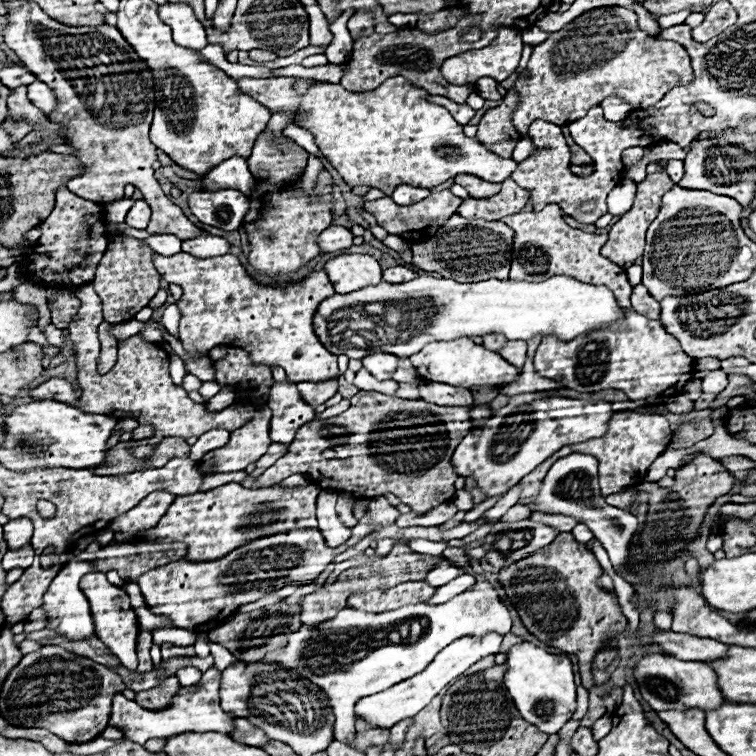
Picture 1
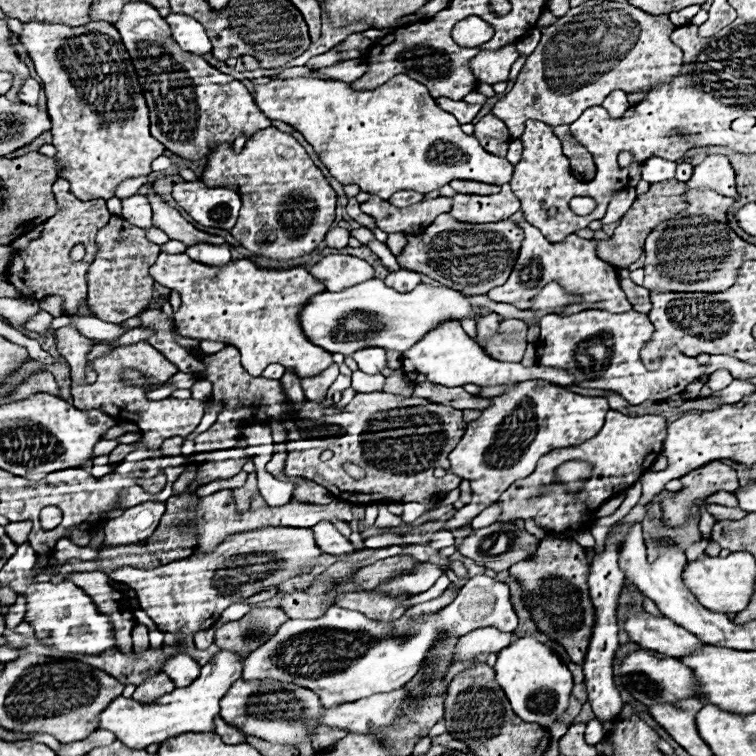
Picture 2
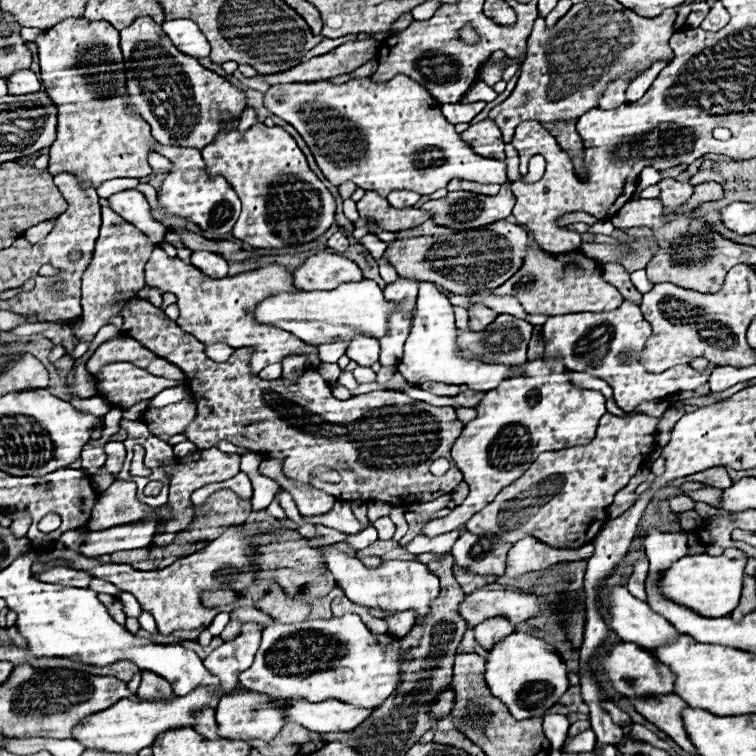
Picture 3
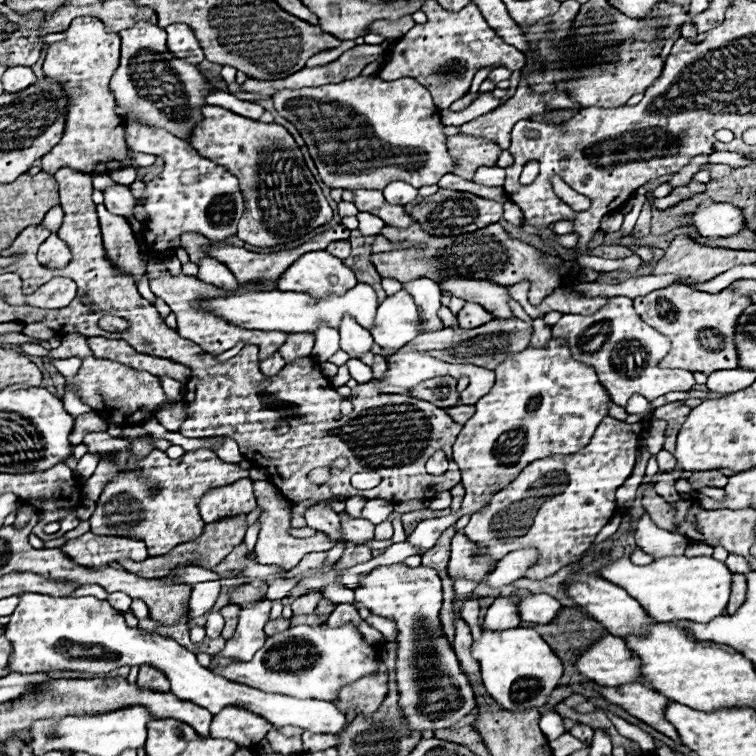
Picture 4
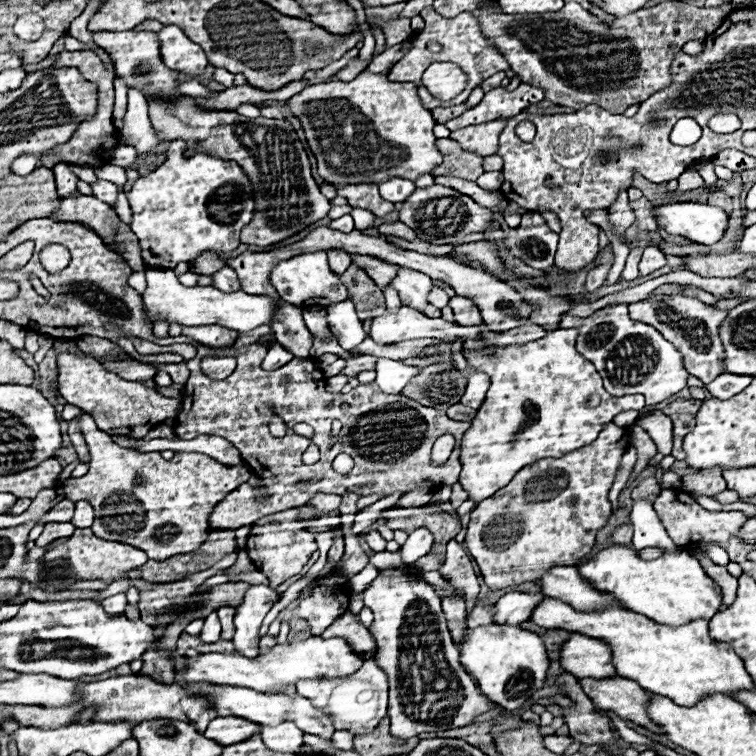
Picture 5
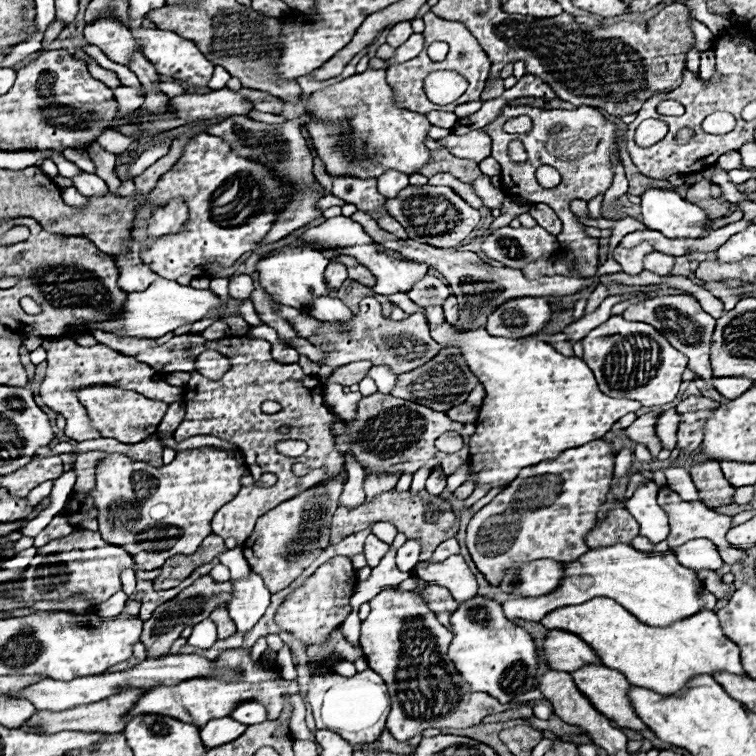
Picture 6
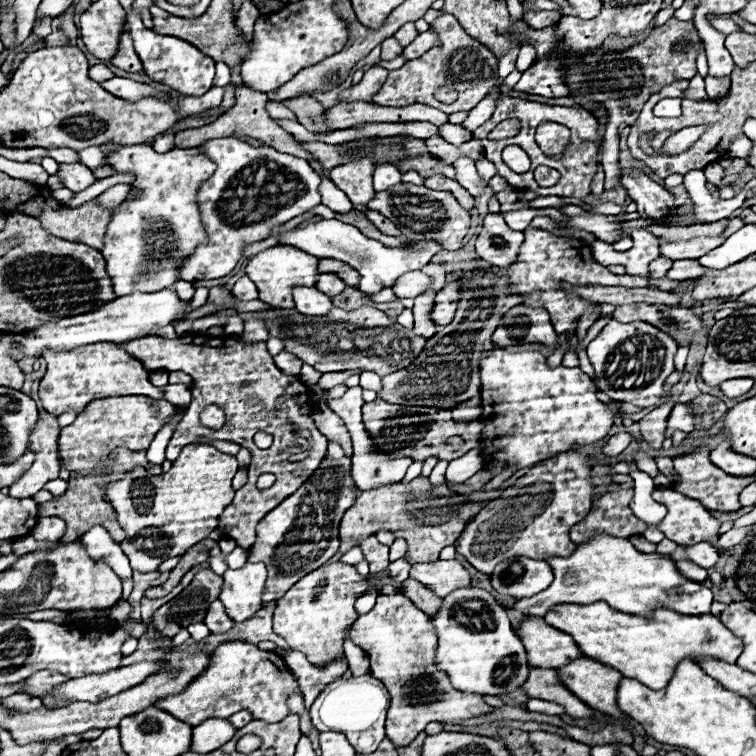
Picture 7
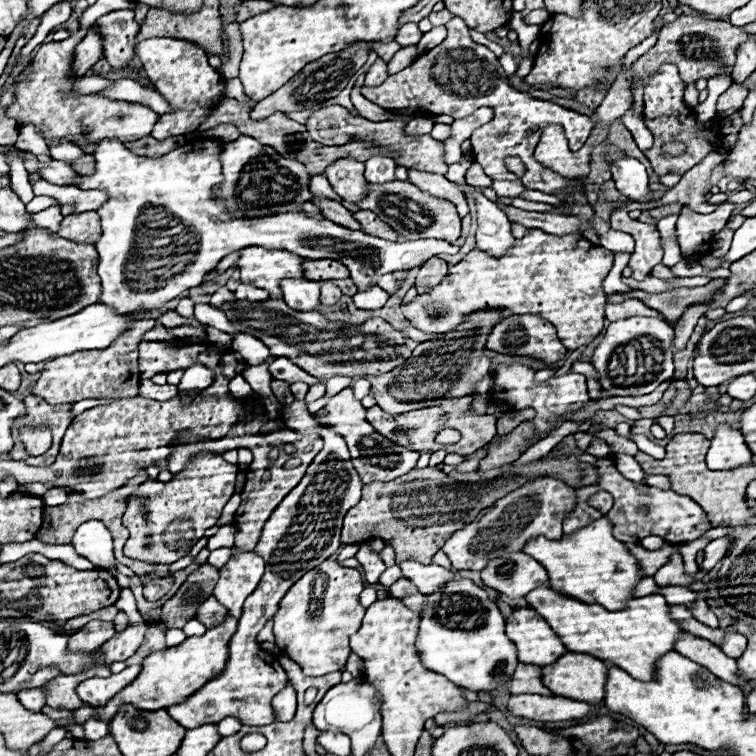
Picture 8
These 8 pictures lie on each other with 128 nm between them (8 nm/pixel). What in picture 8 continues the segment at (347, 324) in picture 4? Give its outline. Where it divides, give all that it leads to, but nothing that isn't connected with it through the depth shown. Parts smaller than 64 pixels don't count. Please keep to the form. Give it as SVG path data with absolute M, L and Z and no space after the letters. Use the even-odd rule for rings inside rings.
M284 278L280 282L284 302L292 310L314 310L320 304L320 286L306 278Z

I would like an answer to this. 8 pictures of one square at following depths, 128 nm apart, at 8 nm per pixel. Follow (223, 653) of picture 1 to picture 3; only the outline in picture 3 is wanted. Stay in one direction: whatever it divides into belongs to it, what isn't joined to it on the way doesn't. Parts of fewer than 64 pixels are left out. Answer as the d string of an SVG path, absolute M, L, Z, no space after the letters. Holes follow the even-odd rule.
M474 590L458 606L460 616L466 620L468 628L478 626L484 618L504 616L512 624L520 624L528 618L540 616L544 602L536 594L522 594L514 590ZM346 614L342 618L328 620L304 620L298 624L270 624L262 632L260 650L248 670L240 672L240 686L264 692L272 698L304 698L308 702L320 702L336 698L346 704L356 704L358 708L380 706L396 688L400 680L400 664L406 654L400 654L400 638L388 634L372 634L356 614Z

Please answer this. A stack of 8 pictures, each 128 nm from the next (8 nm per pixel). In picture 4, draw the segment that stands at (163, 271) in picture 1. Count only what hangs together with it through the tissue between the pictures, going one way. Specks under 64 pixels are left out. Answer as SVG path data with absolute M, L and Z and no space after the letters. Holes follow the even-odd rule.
M168 272L164 274L164 278L156 278L156 280L150 280L150 288L152 292L166 300L166 304L172 308L172 312L176 314L176 320L178 320L178 334L182 338L188 338L192 342L196 342L200 348L204 348L206 352L210 354L222 354L224 350L230 350L236 342L244 342L244 344L254 344L254 346L260 346L260 360L268 358L270 354L274 354L280 344L284 344L284 338L286 334L284 332L260 332L260 330L240 330L238 326L228 326L228 322L222 322L222 318L216 318L214 314L200 314L196 310L196 298L200 294L224 294L224 290L212 286L212 284L206 284L198 278L192 278L192 276L186 276L186 274L180 274L180 276L170 276Z

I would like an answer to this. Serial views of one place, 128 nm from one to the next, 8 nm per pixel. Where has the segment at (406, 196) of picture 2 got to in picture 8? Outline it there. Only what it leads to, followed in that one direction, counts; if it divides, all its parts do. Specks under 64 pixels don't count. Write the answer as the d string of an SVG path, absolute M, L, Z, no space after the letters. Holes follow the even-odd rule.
M372 156L364 162L366 170L364 170L364 178L368 182L374 184L384 184L384 182L392 182L394 180L394 170L396 164L392 162L392 158L386 156Z

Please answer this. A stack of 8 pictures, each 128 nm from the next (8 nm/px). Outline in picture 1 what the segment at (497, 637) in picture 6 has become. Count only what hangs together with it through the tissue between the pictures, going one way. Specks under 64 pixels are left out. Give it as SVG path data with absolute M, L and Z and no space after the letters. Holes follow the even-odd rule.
M530 642L516 644L506 652L504 684L522 718L538 726L546 734L556 734L576 710L576 684L572 662L566 656L550 654Z

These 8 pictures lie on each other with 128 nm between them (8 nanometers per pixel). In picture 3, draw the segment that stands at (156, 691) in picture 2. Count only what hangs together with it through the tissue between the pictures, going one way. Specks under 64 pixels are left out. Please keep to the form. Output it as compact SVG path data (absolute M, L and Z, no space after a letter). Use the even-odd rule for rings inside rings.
M148 670L142 672L142 684L136 692L140 698L150 698L150 700L158 700L158 698L170 698L172 696L172 686L160 678L158 674L152 674Z

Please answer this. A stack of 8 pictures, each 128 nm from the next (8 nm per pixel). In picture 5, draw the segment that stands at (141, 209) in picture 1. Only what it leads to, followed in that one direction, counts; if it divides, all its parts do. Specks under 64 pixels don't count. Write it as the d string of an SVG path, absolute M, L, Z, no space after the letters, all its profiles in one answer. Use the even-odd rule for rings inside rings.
M96 180L96 182L90 184L90 186L92 186L92 194L94 194L96 198L100 198L102 202L106 202L106 204L110 204L110 206L116 204L116 196L118 196L116 184L106 182L106 180Z

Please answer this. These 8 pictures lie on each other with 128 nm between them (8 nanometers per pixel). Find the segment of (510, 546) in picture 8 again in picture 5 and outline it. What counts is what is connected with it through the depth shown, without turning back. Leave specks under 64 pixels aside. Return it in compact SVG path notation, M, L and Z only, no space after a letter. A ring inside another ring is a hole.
M610 422L592 444L572 450L562 458L542 458L532 466L524 466L508 486L500 488L492 498L486 498L476 506L476 510L472 510L464 542L490 588L500 590L522 582L532 582L552 566L576 566L578 560L592 550L596 532L606 524L612 512L608 490L614 482L616 468L620 466L626 446L628 428L618 428Z

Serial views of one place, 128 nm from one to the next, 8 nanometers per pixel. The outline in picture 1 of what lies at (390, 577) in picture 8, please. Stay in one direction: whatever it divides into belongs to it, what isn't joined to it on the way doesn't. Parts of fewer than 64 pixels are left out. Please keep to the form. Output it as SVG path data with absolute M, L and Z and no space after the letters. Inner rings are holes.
M526 392L508 398L508 404L496 410L482 428L472 428L452 454L452 466L458 476L474 478L486 498L506 494L520 478L530 474L540 462L556 450L580 444L606 434L612 404L598 400L586 402L558 394Z

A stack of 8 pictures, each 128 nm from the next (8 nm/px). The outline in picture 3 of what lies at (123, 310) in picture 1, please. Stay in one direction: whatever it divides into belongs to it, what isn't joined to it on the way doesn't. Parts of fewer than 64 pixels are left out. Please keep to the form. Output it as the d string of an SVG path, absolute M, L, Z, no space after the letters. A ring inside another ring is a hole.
M102 206L102 230L96 240L96 250L92 264L84 272L82 278L82 324L80 328L74 328L74 342L90 342L94 334L108 324L108 320L116 314L120 314L124 302L132 298L138 290L142 290L144 284L144 264L148 262L152 254L154 244L130 222L126 222L122 216L112 212L108 206Z

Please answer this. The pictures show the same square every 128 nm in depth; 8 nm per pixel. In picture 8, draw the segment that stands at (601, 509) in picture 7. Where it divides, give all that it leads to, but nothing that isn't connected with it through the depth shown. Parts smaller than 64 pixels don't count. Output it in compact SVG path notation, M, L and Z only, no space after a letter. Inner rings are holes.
M604 456L598 458L594 468L598 470L598 480L592 486L584 486L576 490L576 498L578 504L576 508L564 516L564 532L572 534L576 532L576 528L586 526L590 520L594 518L602 518L608 516L614 524L614 536L620 542L640 542L646 536L660 536L665 542L671 544L684 544L684 542L692 542L696 538L700 538L706 530L710 530L710 524L704 522L704 512L702 508L688 496L676 494L674 490L660 490L660 488L652 488L652 486L644 486L644 484L636 484L632 480L626 480L614 466L614 456ZM606 490L614 496L614 506L608 514L602 514L600 510L594 510L586 504L586 500L600 492ZM642 508L648 508L646 512L642 512Z

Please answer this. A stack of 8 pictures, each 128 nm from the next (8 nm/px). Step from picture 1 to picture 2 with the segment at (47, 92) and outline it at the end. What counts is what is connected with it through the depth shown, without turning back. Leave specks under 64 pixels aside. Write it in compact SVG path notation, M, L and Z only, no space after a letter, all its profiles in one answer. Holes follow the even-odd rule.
M26 78L26 82L20 86L20 92L18 92L20 102L36 104L38 96L40 96L40 84L34 78Z

